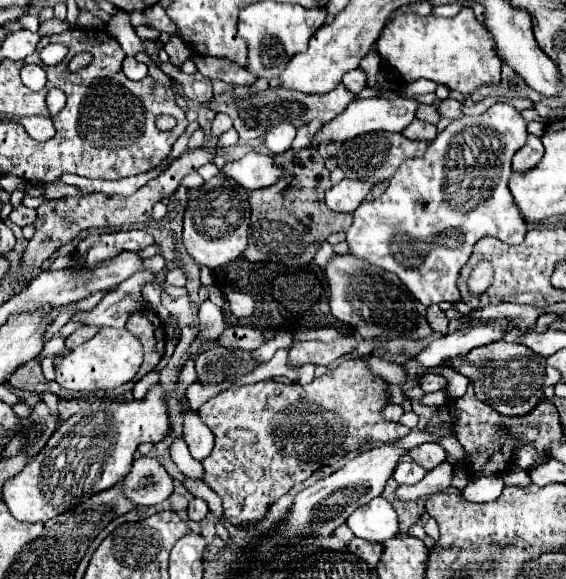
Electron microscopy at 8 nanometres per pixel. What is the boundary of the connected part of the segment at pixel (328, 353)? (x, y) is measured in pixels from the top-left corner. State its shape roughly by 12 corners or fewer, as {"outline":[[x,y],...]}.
{"outline":[[361,335],[339,339],[293,343],[289,363],[329,365],[349,355]]}

